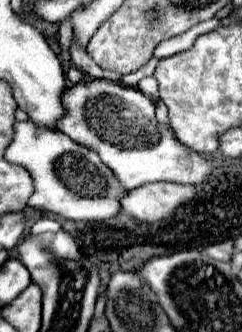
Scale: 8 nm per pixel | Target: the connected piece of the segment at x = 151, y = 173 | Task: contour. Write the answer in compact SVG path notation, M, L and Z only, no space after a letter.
M81 80L63 92L61 102L65 106L65 116L57 120L57 130L65 132L73 142L97 152L125 190L159 180L203 184L213 172L205 156L183 146L157 122L155 104L137 88L111 80Z

